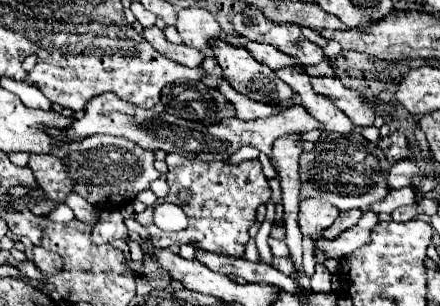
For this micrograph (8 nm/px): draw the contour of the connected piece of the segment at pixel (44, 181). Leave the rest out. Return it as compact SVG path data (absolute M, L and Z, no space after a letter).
M87 136L83 140L73 140L53 150L53 154L29 154L27 166L33 170L37 186L49 200L63 204L65 196L75 192L103 210L125 206L159 178L153 166L153 152L123 136Z

